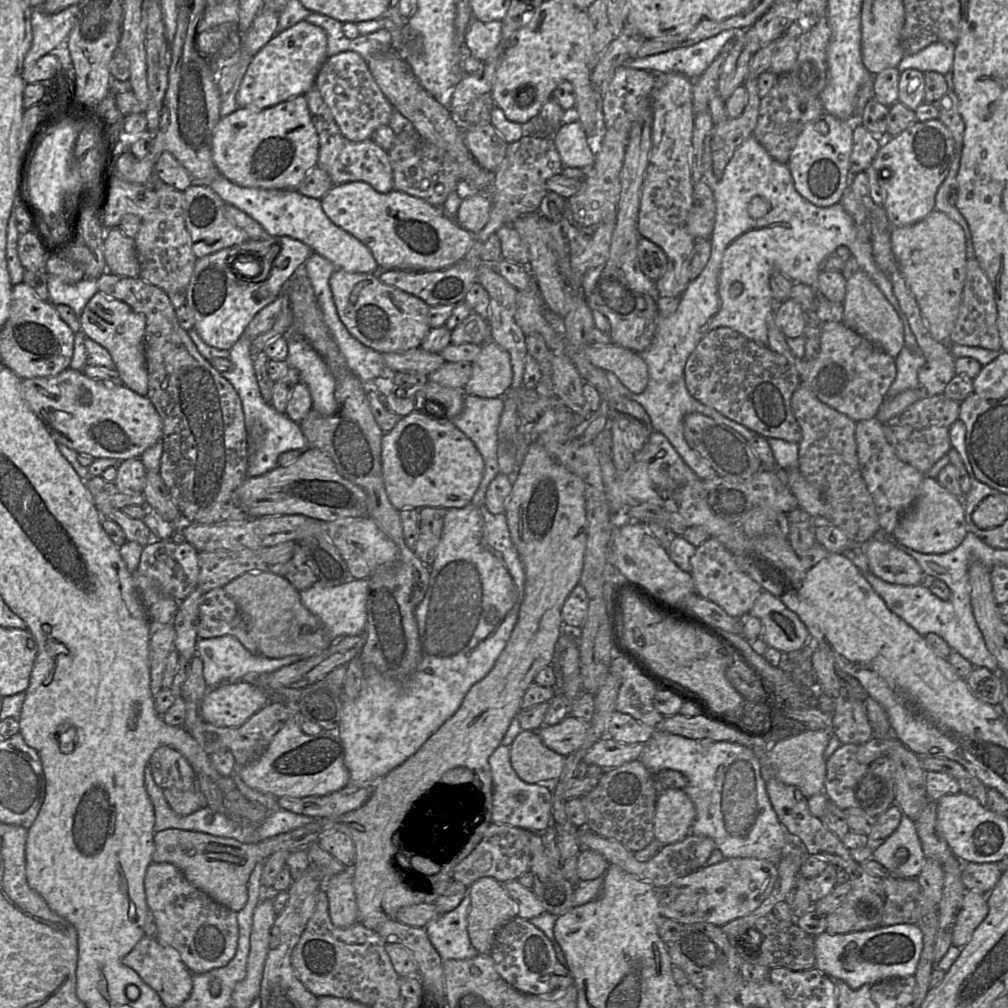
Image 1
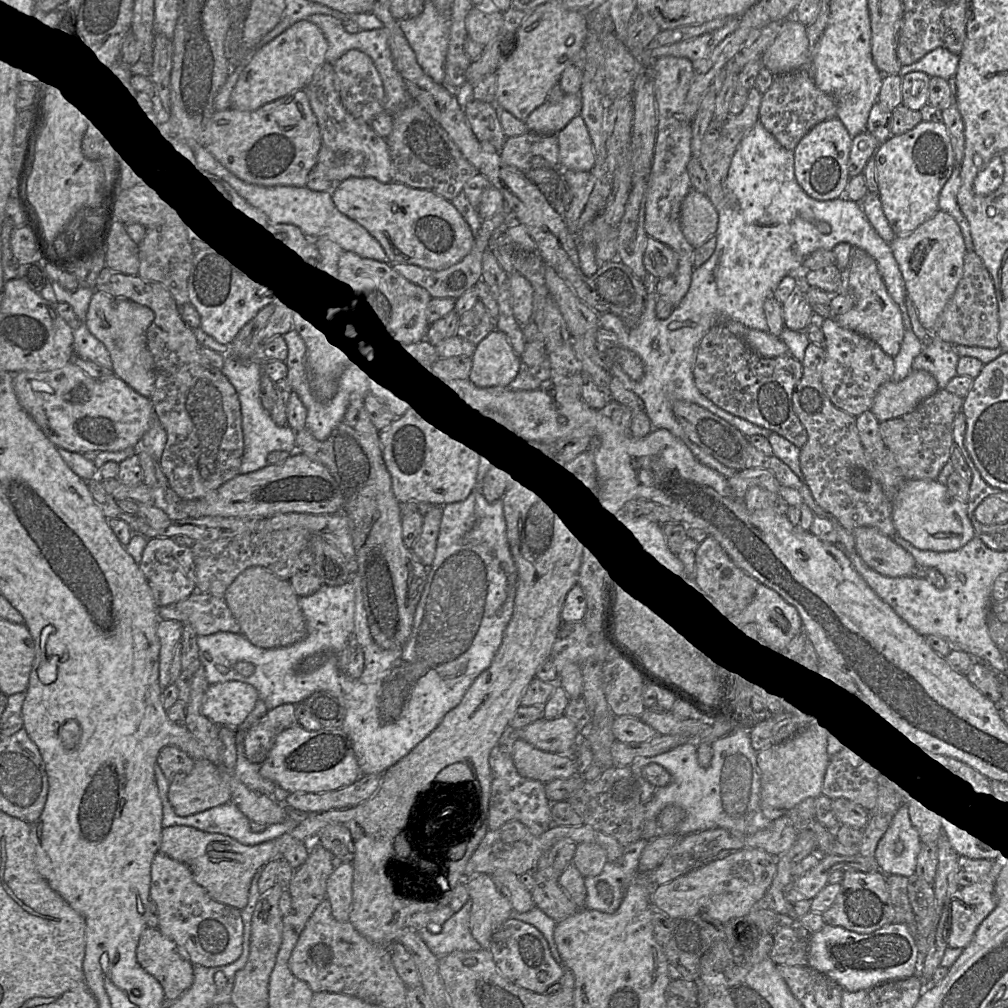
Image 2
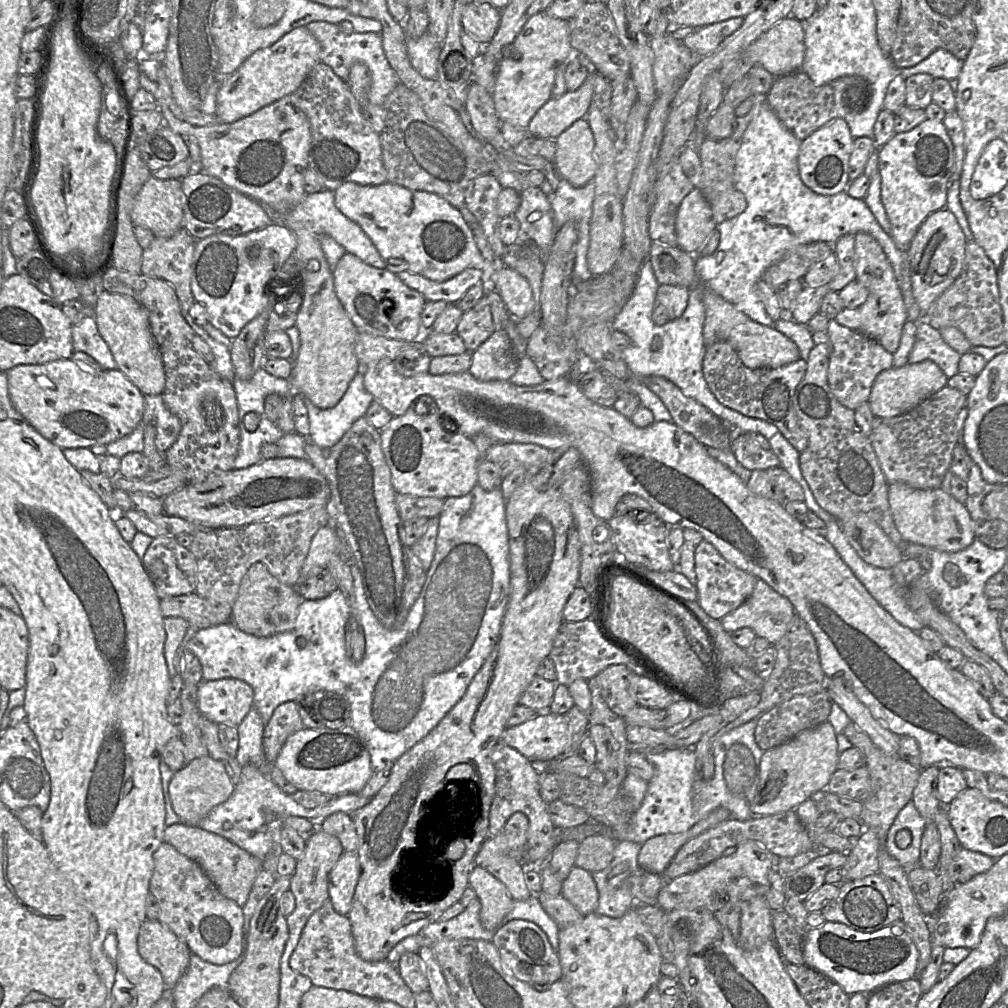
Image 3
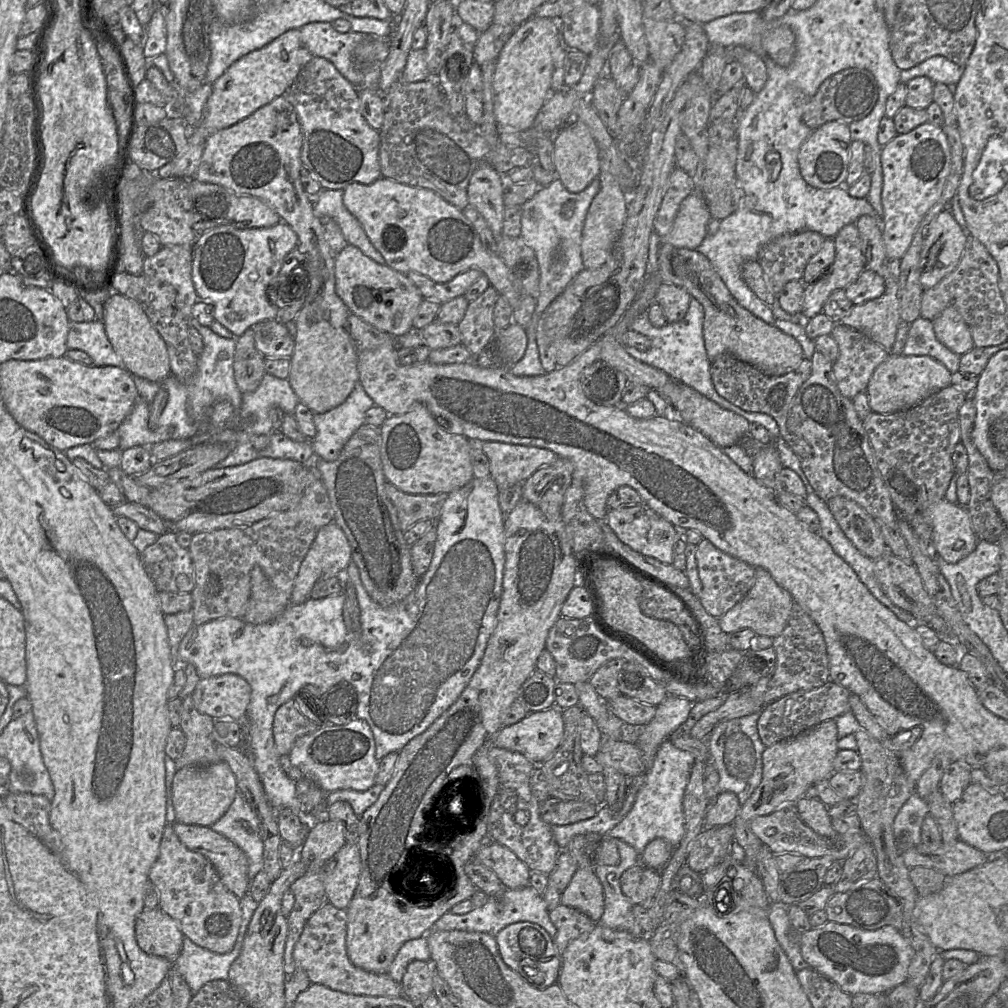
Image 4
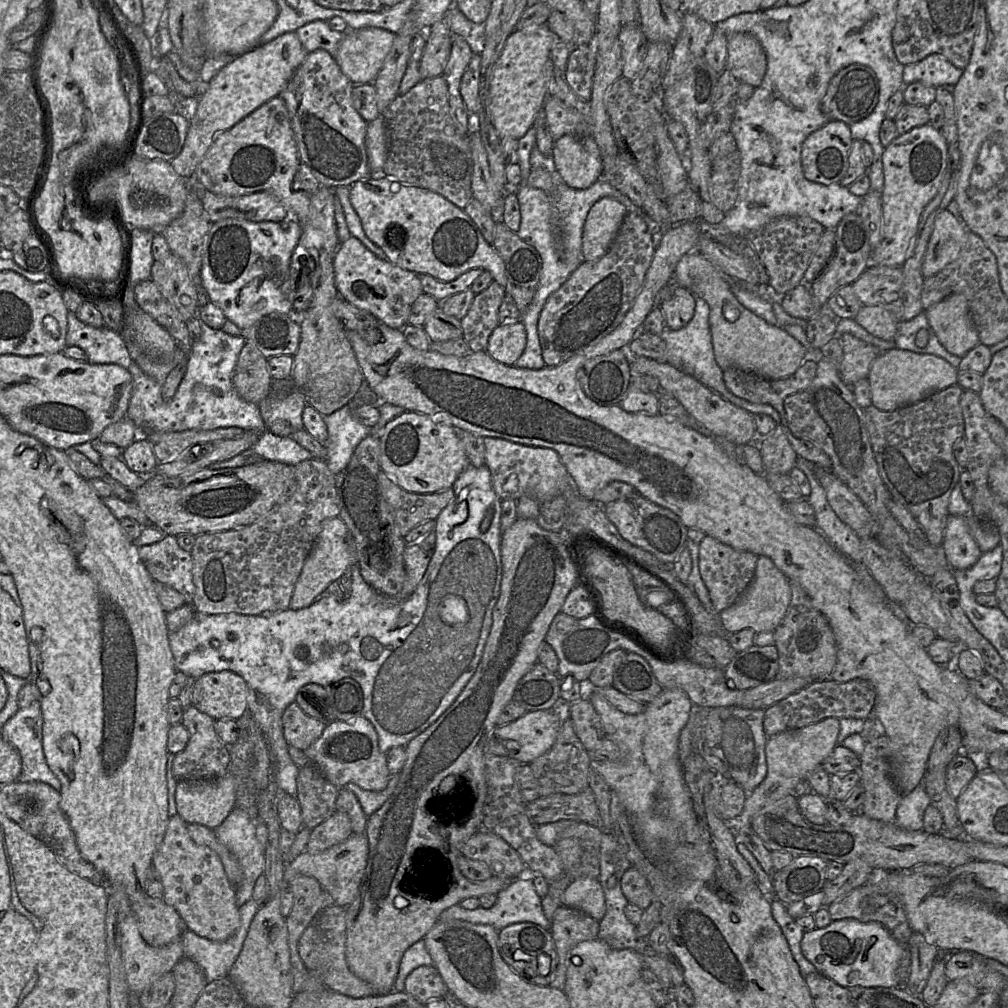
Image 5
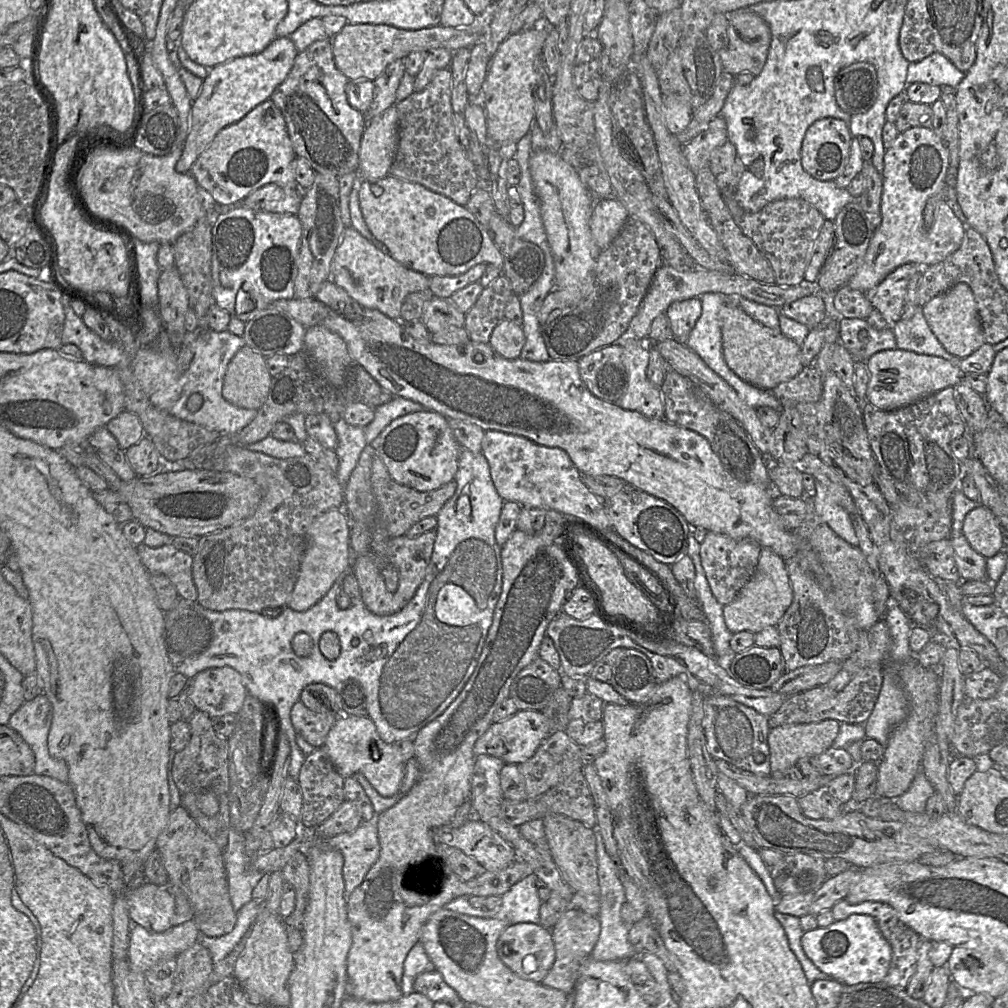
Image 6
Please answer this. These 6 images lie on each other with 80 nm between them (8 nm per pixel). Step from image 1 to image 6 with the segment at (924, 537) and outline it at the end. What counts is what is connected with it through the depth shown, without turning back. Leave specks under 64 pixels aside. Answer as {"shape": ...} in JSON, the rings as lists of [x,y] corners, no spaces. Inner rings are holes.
{"shape":[[[962,533],[950,534],[954,560],[962,580],[986,580],[986,558],[971,548]]]}

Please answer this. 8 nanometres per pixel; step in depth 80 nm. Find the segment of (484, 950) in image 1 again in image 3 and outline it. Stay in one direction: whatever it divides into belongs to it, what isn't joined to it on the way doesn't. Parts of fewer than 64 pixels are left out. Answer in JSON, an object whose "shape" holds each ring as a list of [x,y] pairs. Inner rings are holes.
{"shape":[[[476,865],[470,871],[469,886],[481,903],[481,925],[486,930],[496,931],[513,907],[514,900],[507,888],[485,868]]]}

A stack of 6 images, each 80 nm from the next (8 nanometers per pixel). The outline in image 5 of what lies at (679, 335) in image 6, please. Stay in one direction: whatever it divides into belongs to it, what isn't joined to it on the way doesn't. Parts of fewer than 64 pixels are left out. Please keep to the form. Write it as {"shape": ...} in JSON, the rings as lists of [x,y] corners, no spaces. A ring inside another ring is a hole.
{"shape":[[[681,286],[674,287],[671,295],[659,304],[668,328],[679,330],[685,327],[693,318],[695,304],[694,294]]]}

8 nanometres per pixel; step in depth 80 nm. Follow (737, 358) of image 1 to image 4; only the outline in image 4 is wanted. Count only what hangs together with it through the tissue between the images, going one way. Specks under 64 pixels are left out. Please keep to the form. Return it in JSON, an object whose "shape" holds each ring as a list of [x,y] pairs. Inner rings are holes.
{"shape":[[[722,354],[717,356],[710,365],[711,379],[717,393],[725,398],[730,403],[741,408],[747,412],[760,412],[771,416],[779,427],[779,436],[789,445],[789,447],[796,453],[801,459],[810,457],[813,453],[813,449],[809,442],[803,437],[793,433],[787,426],[787,416],[792,404],[792,400],[803,383],[809,378],[811,374],[812,362],[811,359],[803,359],[799,366],[782,376],[770,376],[760,371],[755,366],[749,365],[737,359],[730,354]]]}

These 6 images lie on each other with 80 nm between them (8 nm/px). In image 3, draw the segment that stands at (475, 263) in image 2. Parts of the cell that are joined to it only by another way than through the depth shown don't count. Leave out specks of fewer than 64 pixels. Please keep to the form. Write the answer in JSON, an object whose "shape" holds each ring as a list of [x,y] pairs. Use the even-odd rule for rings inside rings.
{"shape":[[[472,267],[441,282],[410,271],[396,275],[405,285],[419,292],[426,301],[445,301],[448,304],[456,304],[470,287],[484,279],[483,272]]]}

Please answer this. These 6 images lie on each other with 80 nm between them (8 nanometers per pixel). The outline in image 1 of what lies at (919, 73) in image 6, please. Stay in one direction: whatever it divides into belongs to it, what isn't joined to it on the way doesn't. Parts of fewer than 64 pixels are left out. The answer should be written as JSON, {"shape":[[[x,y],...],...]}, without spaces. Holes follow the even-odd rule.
{"shape":[[[950,41],[932,43],[916,54],[905,55],[897,69],[900,73],[907,69],[917,69],[923,73],[934,71],[942,75],[953,72],[955,45]]]}

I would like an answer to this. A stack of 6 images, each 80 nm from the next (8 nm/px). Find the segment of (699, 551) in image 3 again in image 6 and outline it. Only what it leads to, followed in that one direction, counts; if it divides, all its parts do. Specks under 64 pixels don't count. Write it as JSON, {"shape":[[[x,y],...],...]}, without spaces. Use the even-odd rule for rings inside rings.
{"shape":[[[708,531],[700,543],[700,559],[710,589],[717,601],[730,604],[753,577],[762,546],[753,539],[735,539],[725,534]]]}

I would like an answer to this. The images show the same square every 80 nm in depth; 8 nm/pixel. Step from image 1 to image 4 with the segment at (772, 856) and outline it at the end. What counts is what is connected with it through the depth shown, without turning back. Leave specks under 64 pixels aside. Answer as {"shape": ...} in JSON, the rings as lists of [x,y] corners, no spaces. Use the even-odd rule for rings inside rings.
{"shape":[[[761,711],[747,716],[719,723],[707,738],[710,753],[710,763],[719,773],[719,793],[726,791],[737,795],[743,805],[759,786],[763,777],[763,753],[766,749],[758,733],[758,720]],[[669,740],[663,742],[651,767],[641,777],[641,788],[632,809],[607,836],[625,841],[639,855],[646,845],[656,838],[665,839],[676,849],[685,834],[683,799],[695,761],[696,758],[691,752],[678,749]]]}

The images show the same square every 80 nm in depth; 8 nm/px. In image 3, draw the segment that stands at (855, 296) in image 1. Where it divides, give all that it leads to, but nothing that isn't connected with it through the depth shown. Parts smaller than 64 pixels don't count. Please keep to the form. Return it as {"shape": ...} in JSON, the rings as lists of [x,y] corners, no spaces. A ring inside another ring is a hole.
{"shape":[[[864,232],[855,234],[854,266],[855,280],[863,283],[869,291],[867,299],[854,309],[843,309],[834,320],[844,327],[872,337],[888,352],[894,354],[898,349],[902,329],[907,321],[907,309],[892,265],[881,245],[872,235]]]}

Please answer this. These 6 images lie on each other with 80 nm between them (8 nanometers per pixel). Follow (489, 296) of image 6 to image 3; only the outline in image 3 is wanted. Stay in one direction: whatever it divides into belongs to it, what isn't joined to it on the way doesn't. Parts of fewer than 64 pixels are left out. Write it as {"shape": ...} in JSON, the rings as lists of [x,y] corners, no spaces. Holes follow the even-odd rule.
{"shape":[[[483,295],[474,307],[463,312],[455,330],[470,353],[485,342],[494,331],[487,295]]]}

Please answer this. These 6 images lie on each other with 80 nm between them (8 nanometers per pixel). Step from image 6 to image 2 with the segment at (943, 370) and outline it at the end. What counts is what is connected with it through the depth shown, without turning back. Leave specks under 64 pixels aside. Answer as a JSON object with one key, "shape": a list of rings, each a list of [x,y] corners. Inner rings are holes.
{"shape":[[[911,371],[902,381],[888,381],[878,389],[870,411],[879,423],[901,417],[938,391],[937,381],[926,371]]]}

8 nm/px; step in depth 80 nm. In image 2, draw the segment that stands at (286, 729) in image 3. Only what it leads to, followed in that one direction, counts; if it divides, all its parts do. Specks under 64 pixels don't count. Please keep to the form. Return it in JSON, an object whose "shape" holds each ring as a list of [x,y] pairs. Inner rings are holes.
{"shape":[[[286,703],[269,710],[256,724],[245,732],[244,754],[254,764],[263,763],[269,755],[277,736],[297,725],[295,704]]]}

